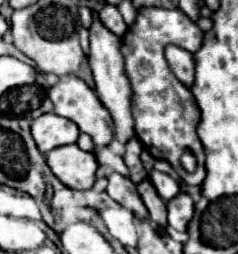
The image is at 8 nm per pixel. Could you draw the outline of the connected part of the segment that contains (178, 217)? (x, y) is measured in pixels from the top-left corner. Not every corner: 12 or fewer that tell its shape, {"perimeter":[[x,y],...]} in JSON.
{"perimeter":[[189,194],[167,202],[167,226],[185,232],[193,216]]}

